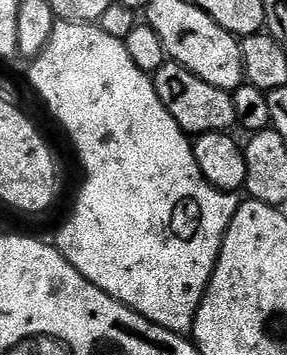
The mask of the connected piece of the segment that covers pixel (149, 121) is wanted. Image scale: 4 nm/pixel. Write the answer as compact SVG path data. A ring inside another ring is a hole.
M58 22L51 30L51 38L43 46L43 50L38 56L32 57L31 64L33 66L29 72L29 78L34 88L41 95L50 112L61 123L62 128L69 134L77 150L77 156L81 159L81 168L85 171L85 182L77 194L77 201L73 204L73 213L70 214L69 221L57 232L57 240L55 239L57 251L66 265L73 268L78 275L119 303L126 304L132 312L138 312L140 316L161 328L182 334L188 333L192 329L197 307L205 296L205 289L209 287L209 279L213 277L213 268L217 264L225 241L225 231L229 229L229 224L237 212L238 197L212 188L203 178L195 162L190 137L181 129L179 122L175 122L175 118L167 114L167 106L159 102L159 94L155 94L152 79L146 72L139 70L135 62L131 62L131 56L127 54L123 40L111 38L111 34L107 34L93 22Z

